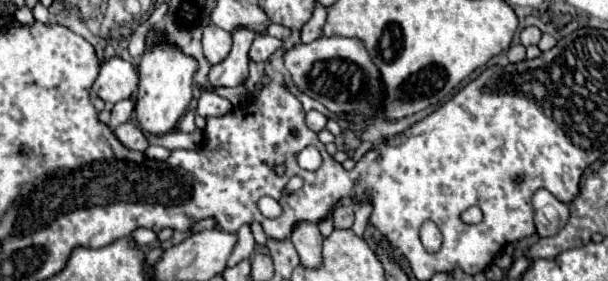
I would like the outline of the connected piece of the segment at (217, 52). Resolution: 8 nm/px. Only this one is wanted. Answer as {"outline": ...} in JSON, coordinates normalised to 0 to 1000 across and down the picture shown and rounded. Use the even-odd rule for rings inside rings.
{"outline":[[[342,89],[336,103],[336,132],[332,132],[332,167],[336,167],[336,203],[355,231],[362,224],[382,167],[382,125],[355,89]]]}

